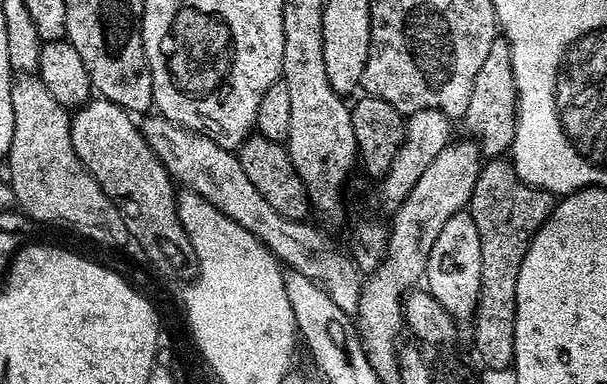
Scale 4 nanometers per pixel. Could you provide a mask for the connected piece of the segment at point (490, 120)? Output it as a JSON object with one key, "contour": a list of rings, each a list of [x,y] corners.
{"contour":[[[499,38],[491,42],[487,59],[483,61],[479,74],[475,74],[475,86],[471,86],[471,102],[467,102],[463,123],[474,136],[470,137],[479,145],[482,157],[501,158],[512,149],[517,129],[517,91],[508,40]]]}

